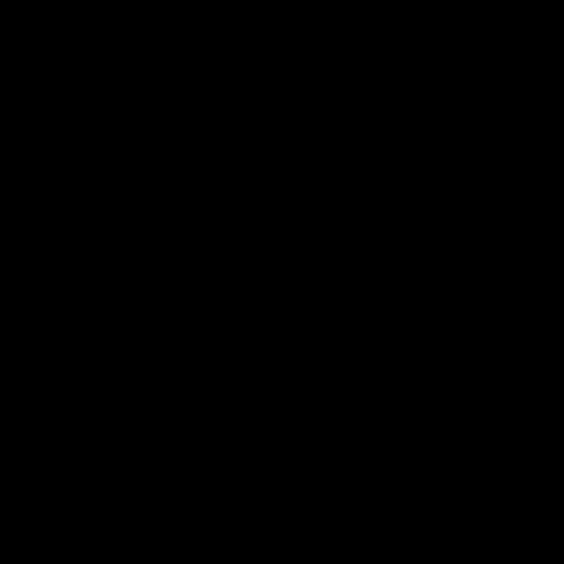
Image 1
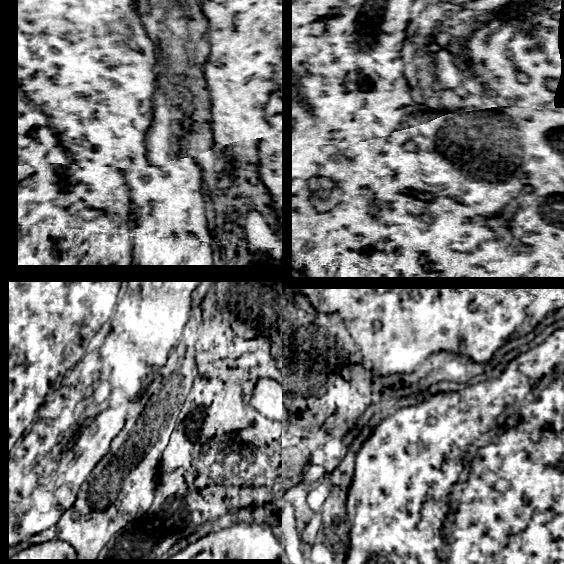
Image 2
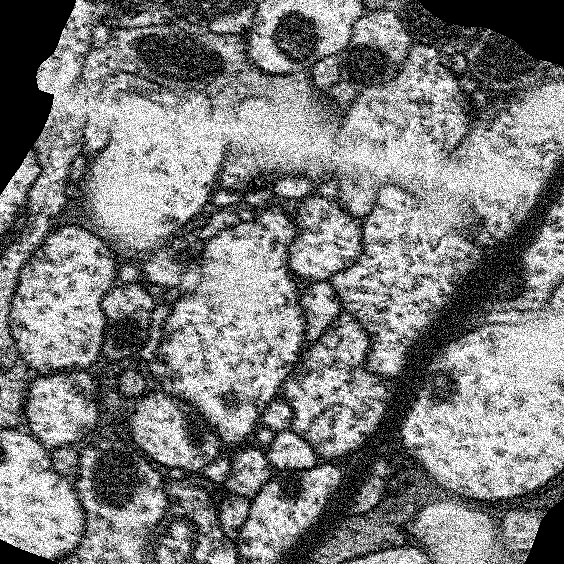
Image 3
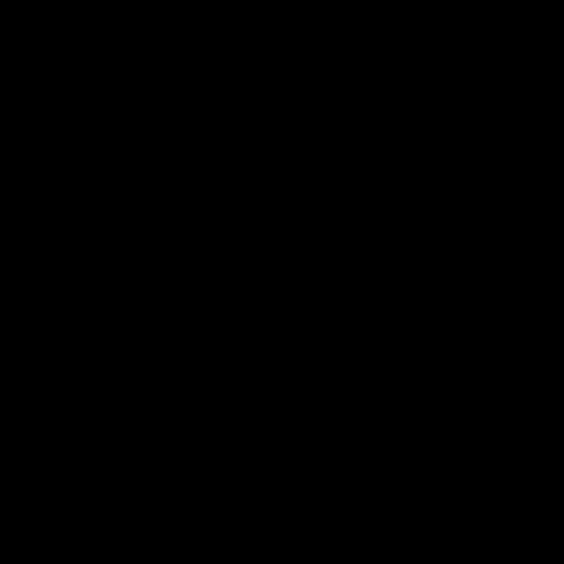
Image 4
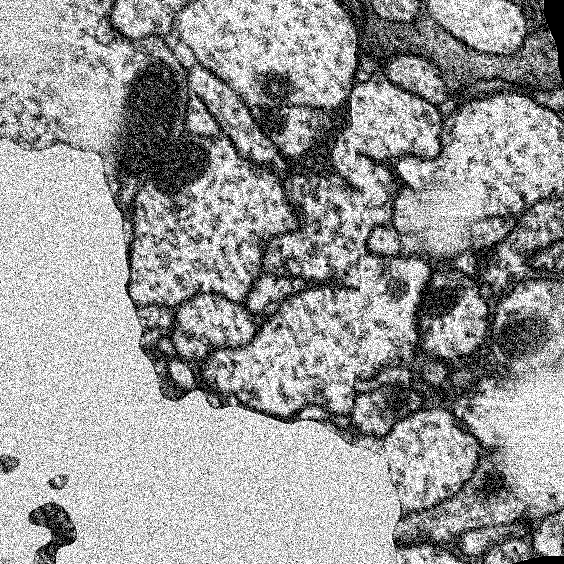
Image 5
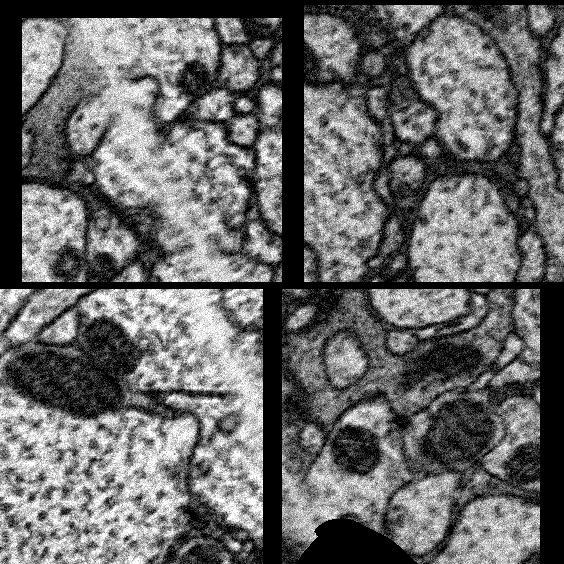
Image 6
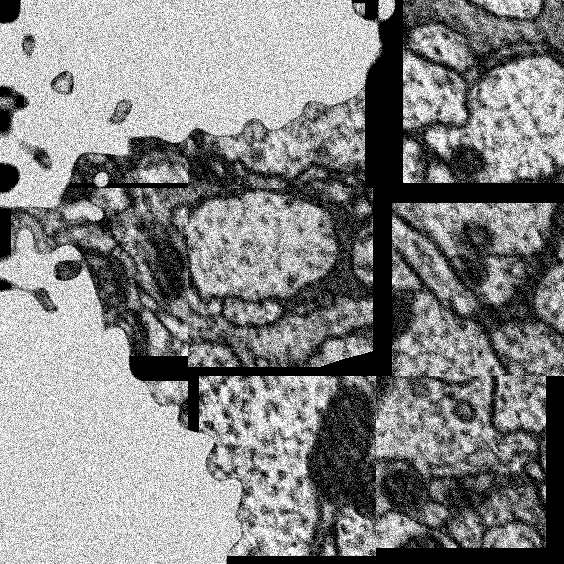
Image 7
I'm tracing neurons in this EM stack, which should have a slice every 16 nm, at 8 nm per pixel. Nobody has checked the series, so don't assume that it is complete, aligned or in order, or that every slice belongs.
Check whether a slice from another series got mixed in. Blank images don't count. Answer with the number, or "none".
2

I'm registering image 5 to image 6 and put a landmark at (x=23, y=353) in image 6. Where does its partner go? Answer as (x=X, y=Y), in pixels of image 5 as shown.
(x=176, y=80)

